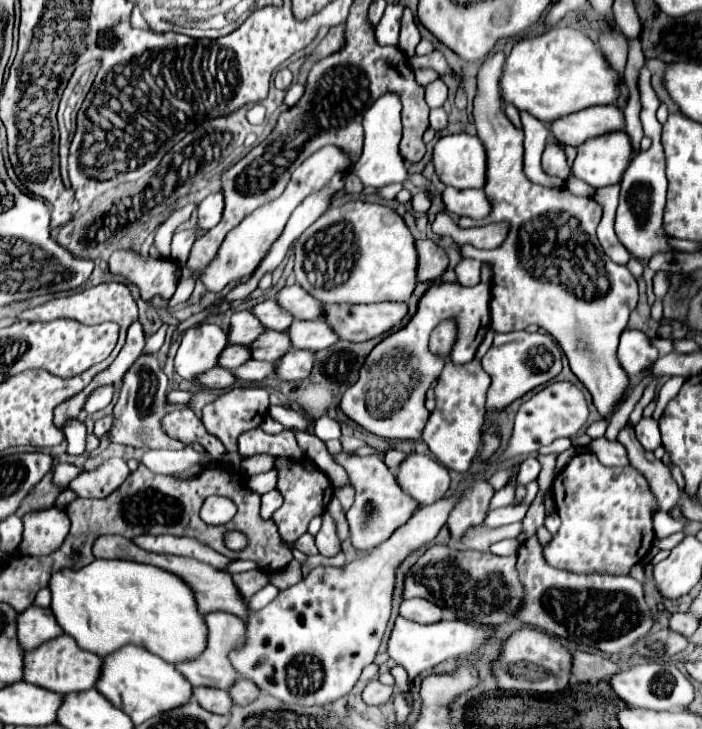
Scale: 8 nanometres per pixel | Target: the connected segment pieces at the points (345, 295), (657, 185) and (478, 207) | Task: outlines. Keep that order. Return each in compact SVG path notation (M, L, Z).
M349 201L327 209L293 243L295 281L321 303L407 303L417 285L417 251L405 221L387 205Z
M641 67L637 77L637 89L641 95L641 121L645 135L651 137L651 147L647 151L639 151L629 167L625 169L625 175L621 177L621 193L619 193L619 207L617 207L617 219L615 219L615 233L619 241L627 247L627 251L647 261L657 251L667 251L667 235L661 227L661 215L665 209L665 193L667 193L667 177L665 177L665 153L661 147L661 123L655 117L655 111L659 109L659 99L651 89L649 83L649 71L647 67Z
M445 187L441 193L443 205L447 213L455 213L459 217L473 217L483 219L489 215L489 203L481 189L453 189Z

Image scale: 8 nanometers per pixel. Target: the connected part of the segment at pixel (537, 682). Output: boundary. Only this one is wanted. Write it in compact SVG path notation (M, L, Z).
M521 627L503 641L499 657L491 663L491 671L499 689L555 693L569 685L571 651L545 631L537 631L533 627Z

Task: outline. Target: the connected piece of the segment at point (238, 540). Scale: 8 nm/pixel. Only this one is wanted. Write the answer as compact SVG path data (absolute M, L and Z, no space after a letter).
M229 531L229 533L225 535L225 543L227 543L227 547L229 547L229 549L241 551L241 549L245 547L247 539L245 539L245 535L241 535L241 533L237 533L237 531Z

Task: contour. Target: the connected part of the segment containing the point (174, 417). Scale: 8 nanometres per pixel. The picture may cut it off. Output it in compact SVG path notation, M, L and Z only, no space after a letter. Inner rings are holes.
M189 407L169 411L169 413L163 417L161 425L163 425L163 429L169 433L169 437L179 439L179 441L183 441L185 445L191 445L191 443L195 443L195 441L201 443L213 459L221 459L221 457L225 455L223 443L205 429L203 421L201 421Z

